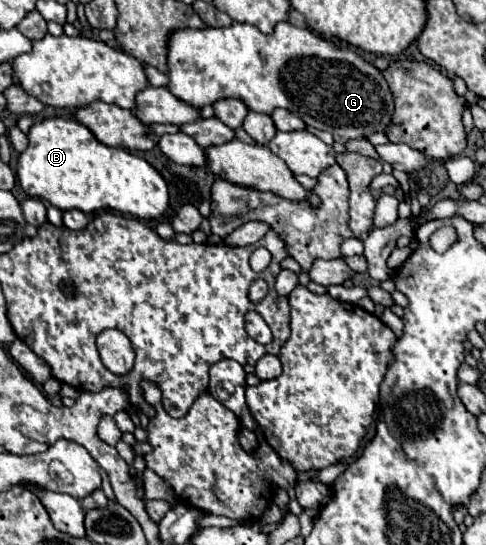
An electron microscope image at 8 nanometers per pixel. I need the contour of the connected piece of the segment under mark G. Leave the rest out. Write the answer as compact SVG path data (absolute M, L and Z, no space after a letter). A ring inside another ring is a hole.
M287 21L277 23L271 35L261 33L255 25L235 23L225 29L181 29L169 37L169 85L167 89L181 101L193 107L205 107L219 99L241 99L251 111L271 115L275 109L287 109L301 117L307 127L329 131L337 143L365 139L373 133L383 133L391 123L395 103L383 73L367 63L353 49L333 43L311 29L295 27Z

